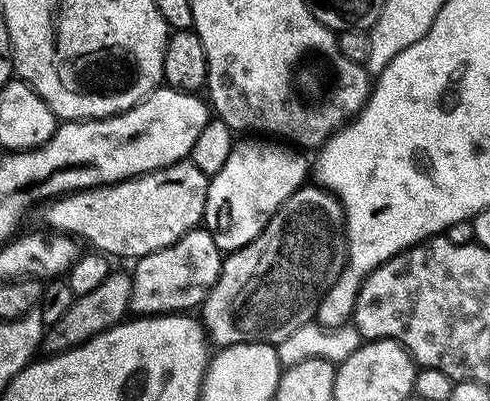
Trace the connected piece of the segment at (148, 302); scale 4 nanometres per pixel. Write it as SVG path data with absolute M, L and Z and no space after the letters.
M200 225L190 231L177 245L153 257L145 257L134 264L131 276L125 279L127 304L123 307L123 318L128 324L143 322L183 321L194 316L209 293L211 282L219 272L221 252L216 241Z

